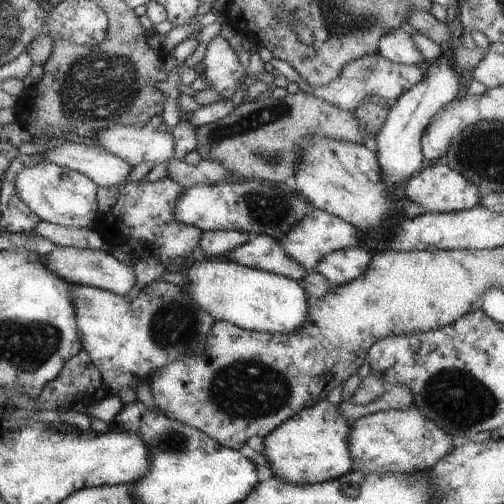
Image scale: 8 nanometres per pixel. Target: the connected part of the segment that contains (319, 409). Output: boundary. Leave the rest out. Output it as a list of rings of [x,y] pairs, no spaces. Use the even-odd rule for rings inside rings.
[[[327,400],[302,409],[263,438],[264,456],[273,476],[287,483],[316,484],[350,472],[353,466],[349,451],[350,429],[352,422],[338,410],[337,405],[333,406]]]

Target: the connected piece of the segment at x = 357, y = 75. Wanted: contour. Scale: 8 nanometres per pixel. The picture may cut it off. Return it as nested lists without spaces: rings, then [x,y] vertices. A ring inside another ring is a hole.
[[[379,53],[376,54],[366,54],[354,62],[348,62],[346,68],[342,68],[342,74],[326,84],[326,86],[314,87],[307,84],[290,64],[283,61],[277,61],[273,59],[271,61],[272,66],[276,74],[283,76],[286,82],[295,82],[300,87],[300,91],[305,94],[313,95],[315,98],[320,98],[320,100],[328,102],[329,104],[341,107],[342,110],[353,112],[358,109],[360,104],[370,98],[370,96],[377,96],[383,98],[384,100],[397,100],[412,88],[416,86],[418,82],[422,82],[424,78],[424,68],[423,66],[404,66],[404,64],[394,64],[390,60],[386,60],[384,56]]]

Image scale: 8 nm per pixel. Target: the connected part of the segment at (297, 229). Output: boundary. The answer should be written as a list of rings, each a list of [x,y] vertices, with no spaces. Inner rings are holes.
[[[314,209],[302,221],[289,230],[285,237],[277,238],[286,254],[307,271],[314,270],[316,263],[329,252],[353,247],[358,244],[358,228],[330,213]]]

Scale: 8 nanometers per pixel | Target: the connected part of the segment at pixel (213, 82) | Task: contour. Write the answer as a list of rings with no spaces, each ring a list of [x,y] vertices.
[[[222,36],[215,37],[207,45],[206,56],[198,67],[200,76],[208,80],[208,88],[216,90],[221,99],[232,99],[238,86],[243,86],[246,68]]]

